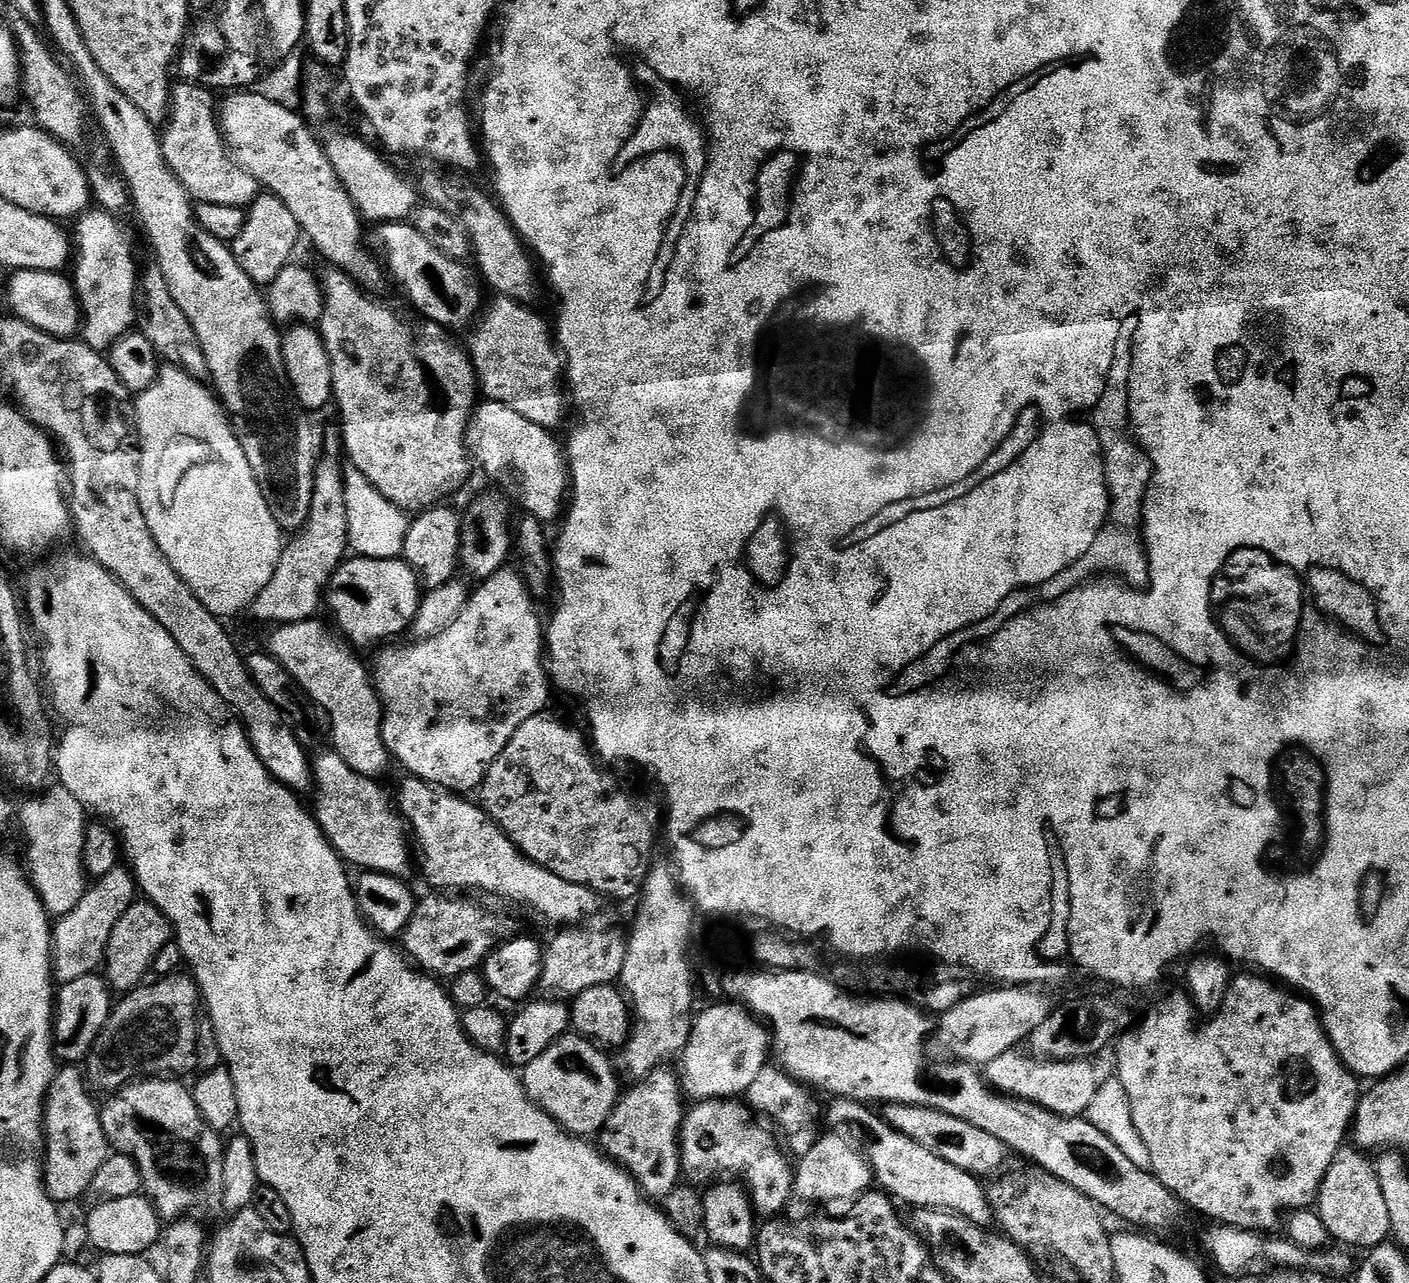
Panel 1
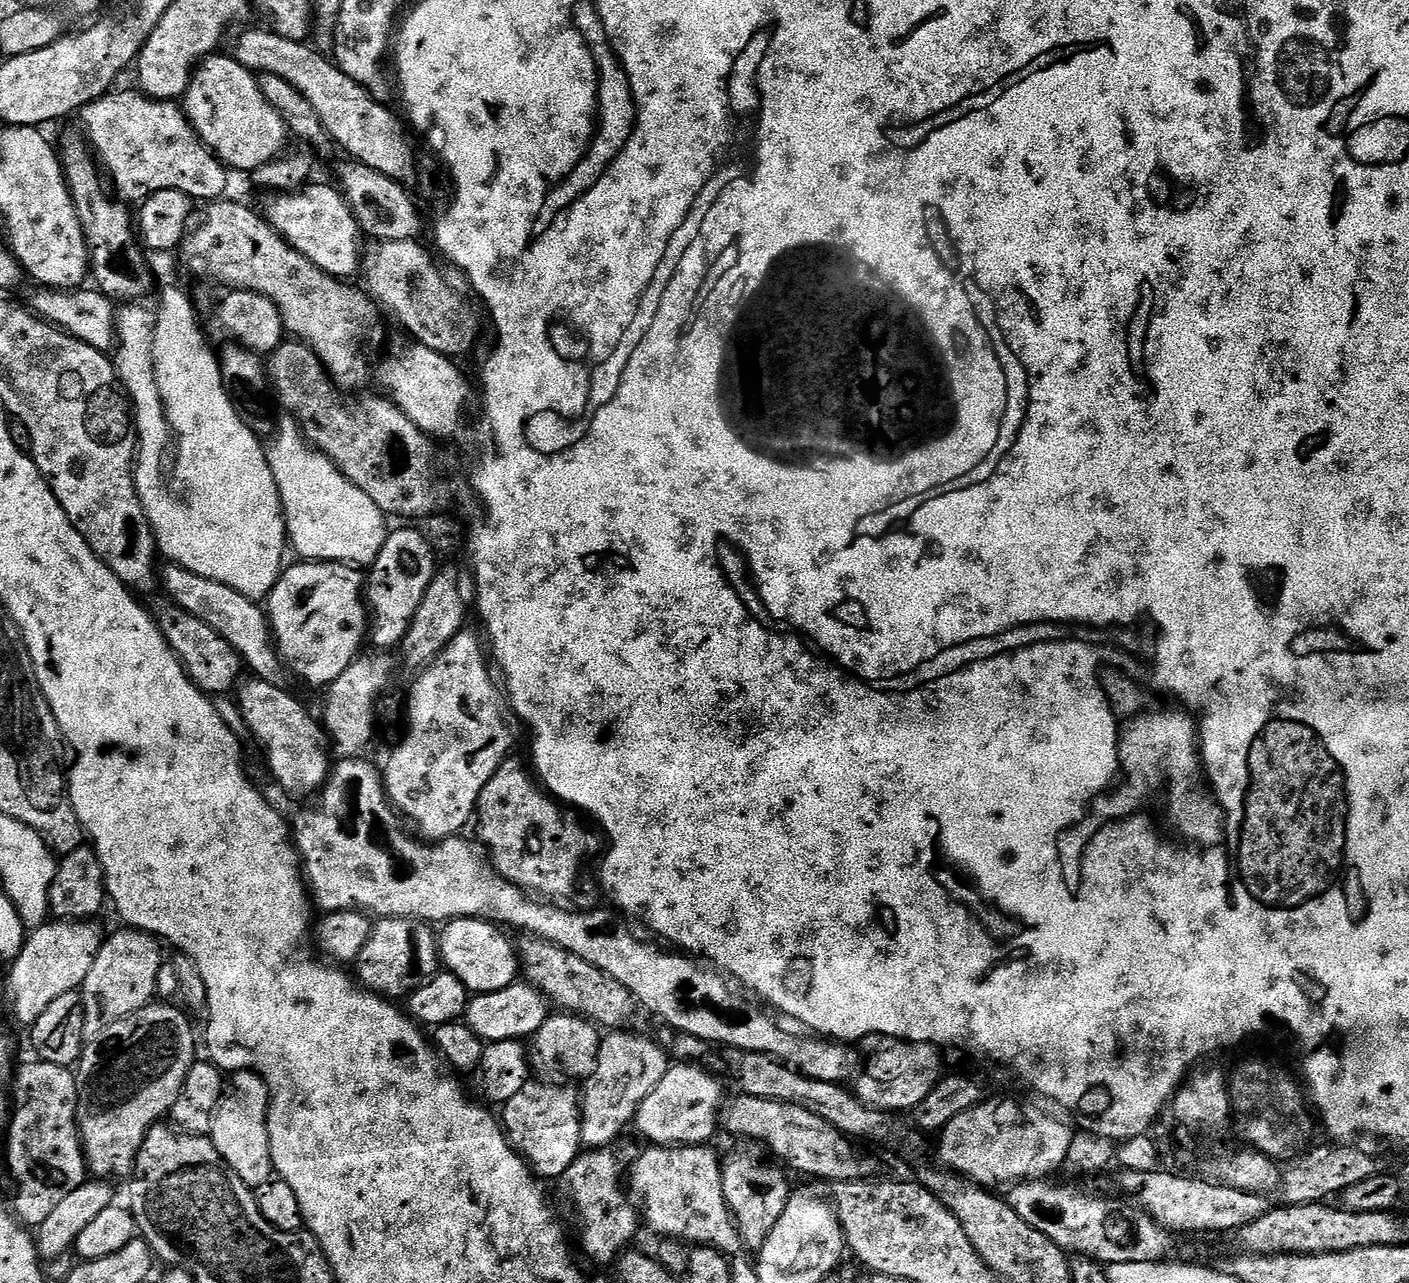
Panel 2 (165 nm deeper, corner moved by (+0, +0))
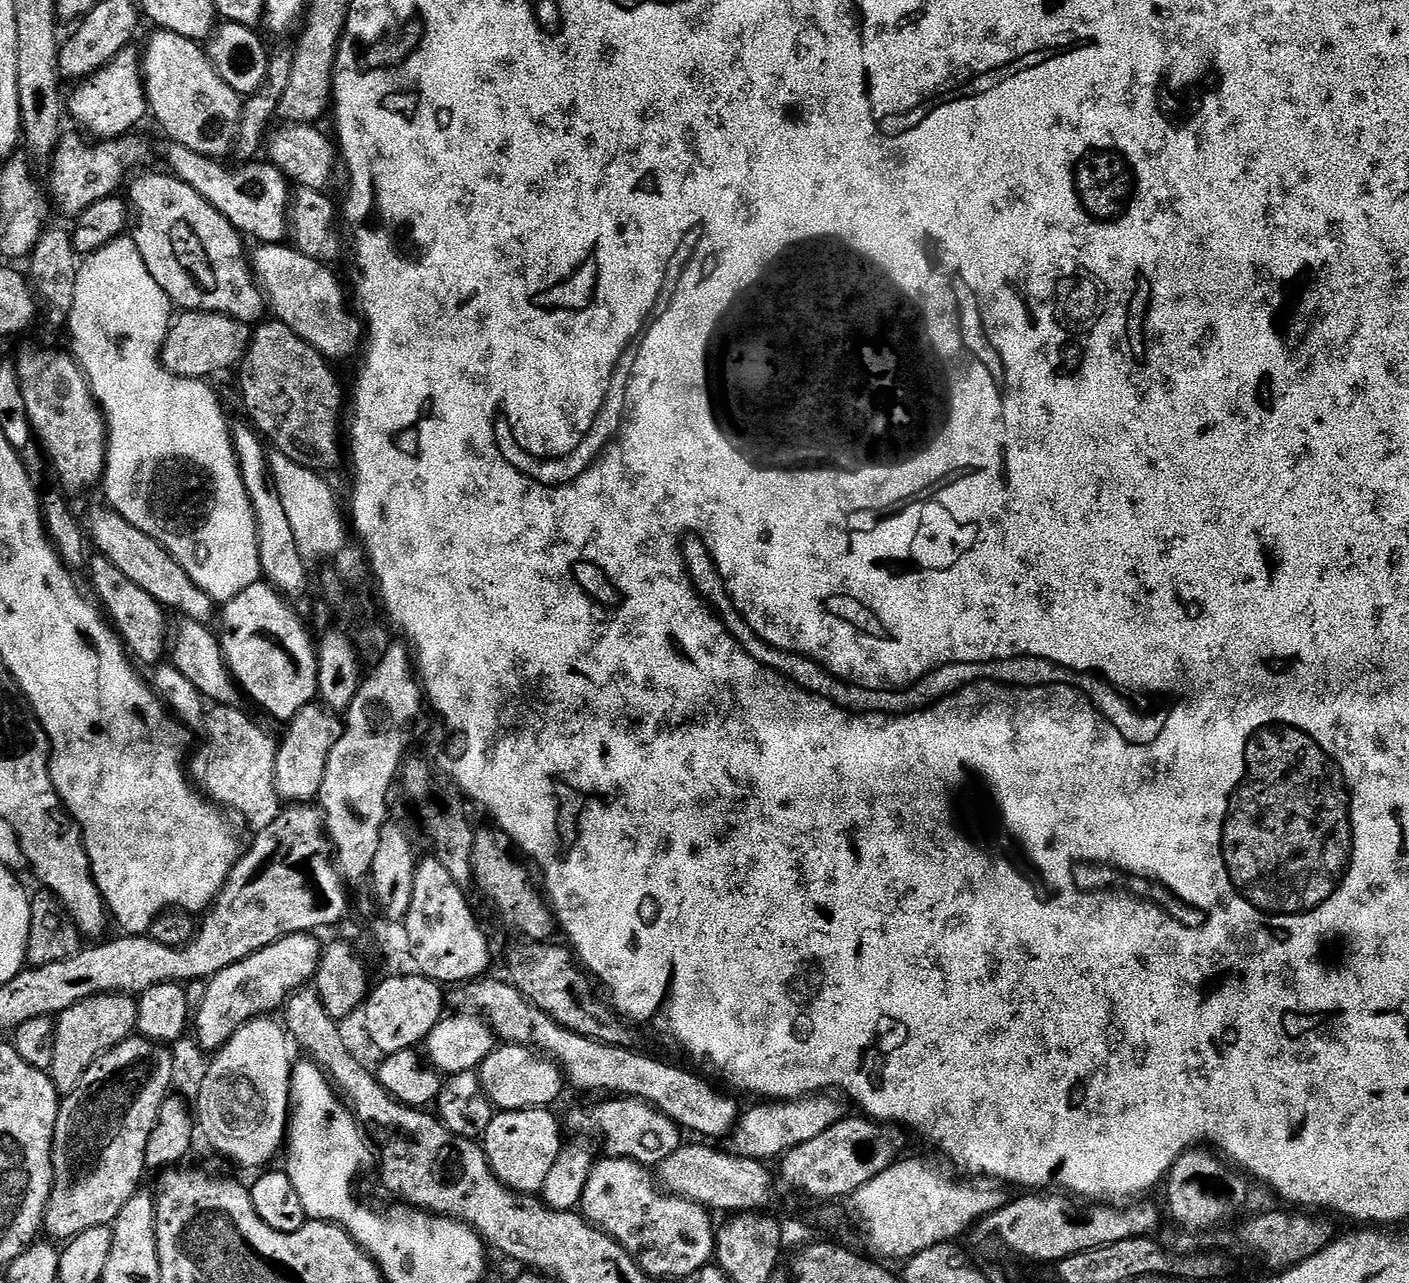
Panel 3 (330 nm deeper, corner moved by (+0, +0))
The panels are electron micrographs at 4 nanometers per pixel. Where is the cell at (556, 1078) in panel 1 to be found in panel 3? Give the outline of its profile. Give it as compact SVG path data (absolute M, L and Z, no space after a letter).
M548 1108L497 1111L482 1135L482 1147L492 1173L507 1188L521 1194L540 1194L550 1166L562 1147L560 1128Z

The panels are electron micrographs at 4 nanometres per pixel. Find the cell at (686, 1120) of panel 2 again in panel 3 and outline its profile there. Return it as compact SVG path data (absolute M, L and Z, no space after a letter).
M608 1098L605 1104L593 1108L576 1108L568 1116L568 1128L572 1132L585 1132L588 1136L601 1136L609 1157L617 1160L637 1160L645 1166L663 1162L674 1150L681 1147L681 1129L668 1116L647 1105L642 1100L631 1098Z

